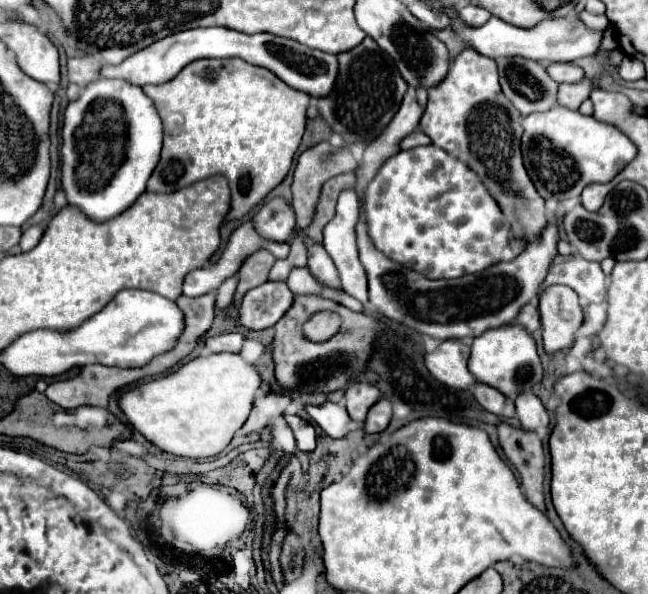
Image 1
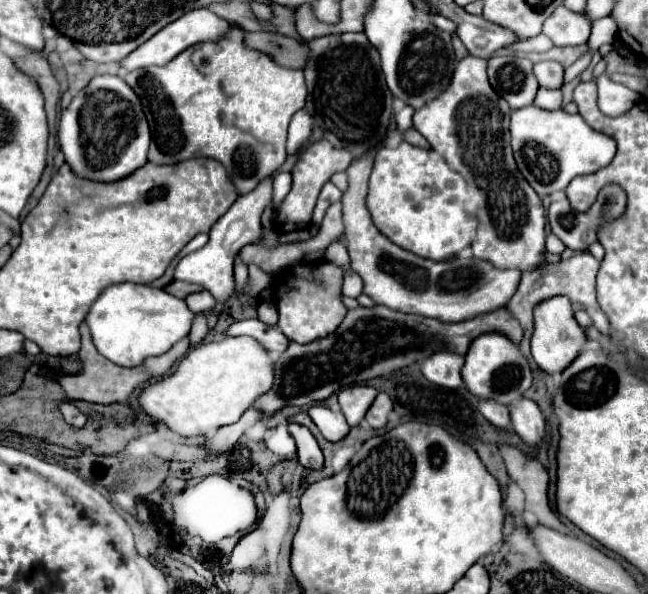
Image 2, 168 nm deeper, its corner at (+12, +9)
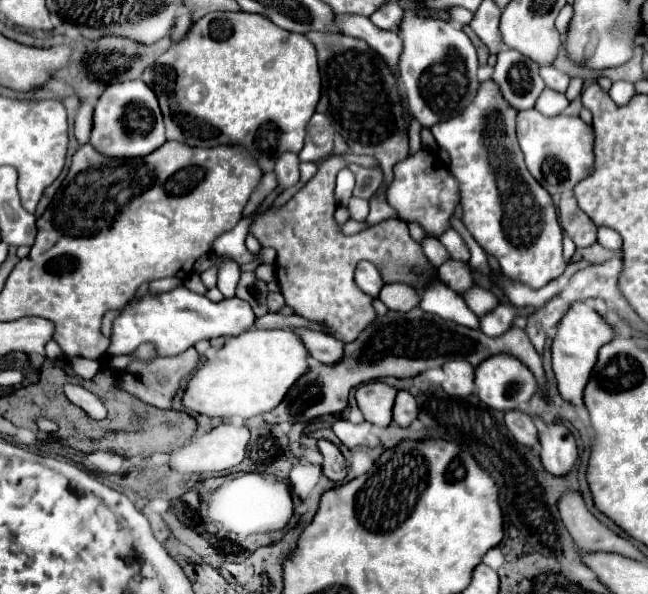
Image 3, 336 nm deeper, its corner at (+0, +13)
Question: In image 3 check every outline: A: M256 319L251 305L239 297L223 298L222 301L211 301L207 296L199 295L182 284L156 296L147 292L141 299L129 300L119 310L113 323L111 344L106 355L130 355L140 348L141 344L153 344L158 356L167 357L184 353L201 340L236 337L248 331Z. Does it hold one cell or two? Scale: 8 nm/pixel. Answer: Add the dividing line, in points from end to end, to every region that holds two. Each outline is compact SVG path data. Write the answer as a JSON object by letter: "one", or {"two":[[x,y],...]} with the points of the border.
{"A":"one"}

